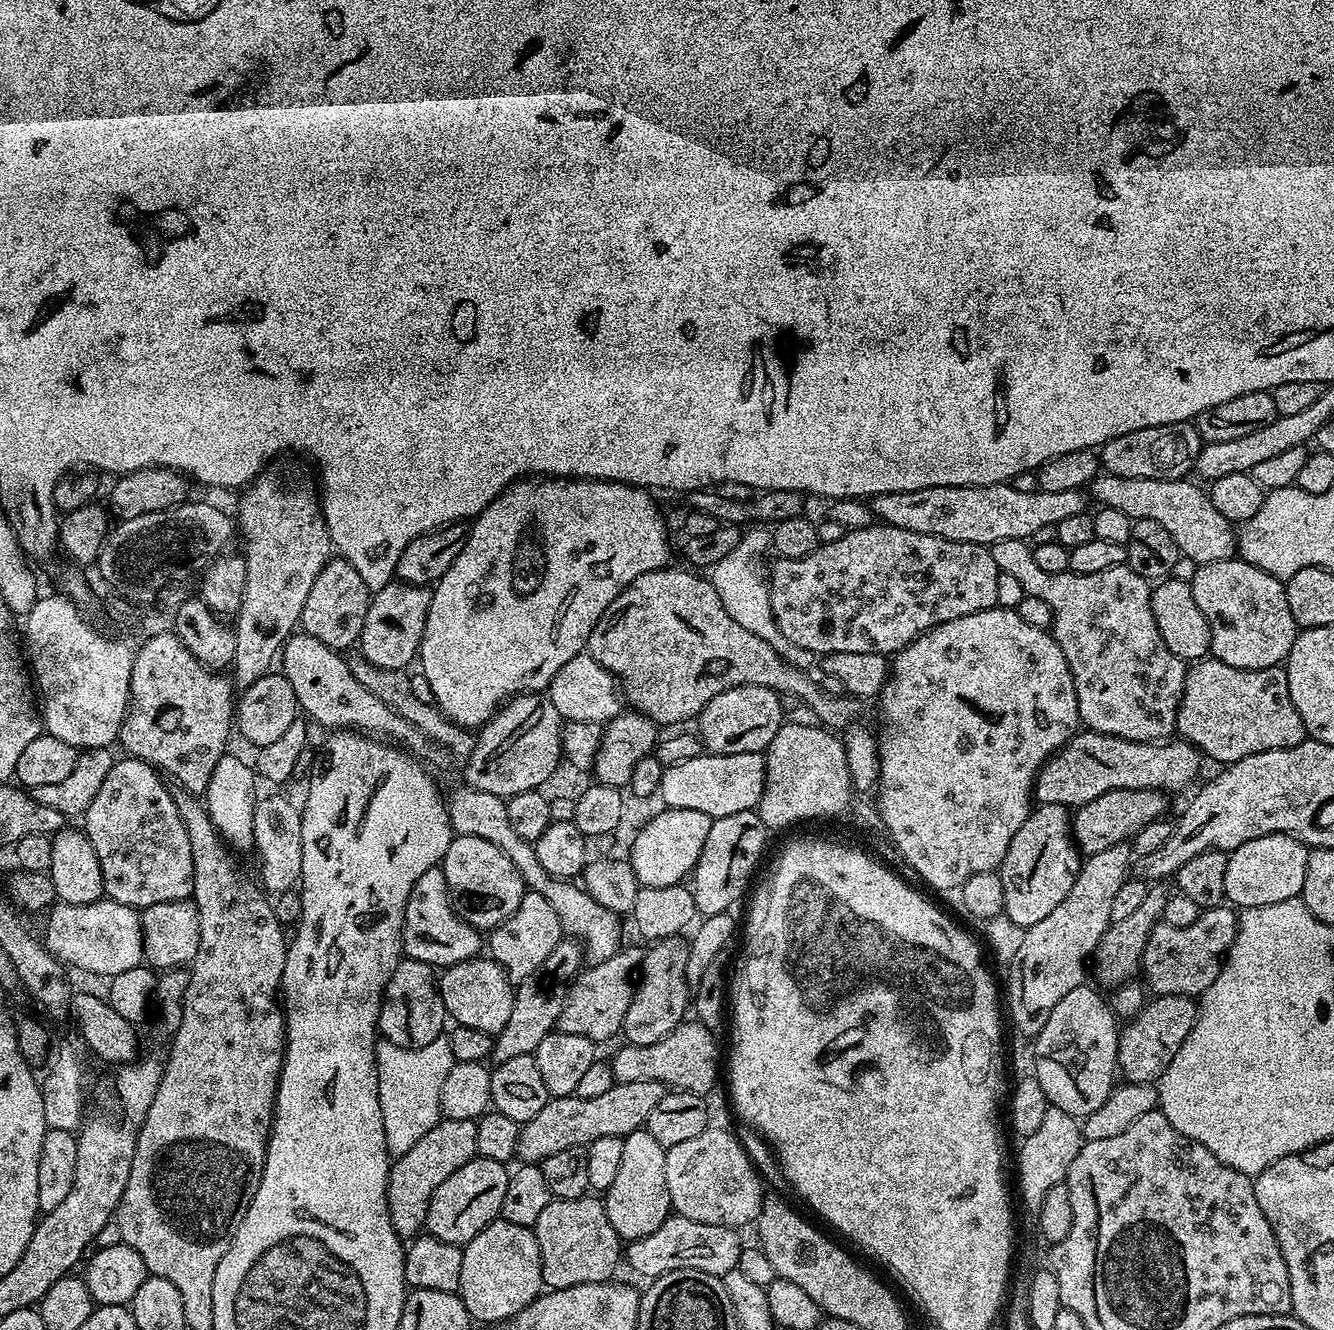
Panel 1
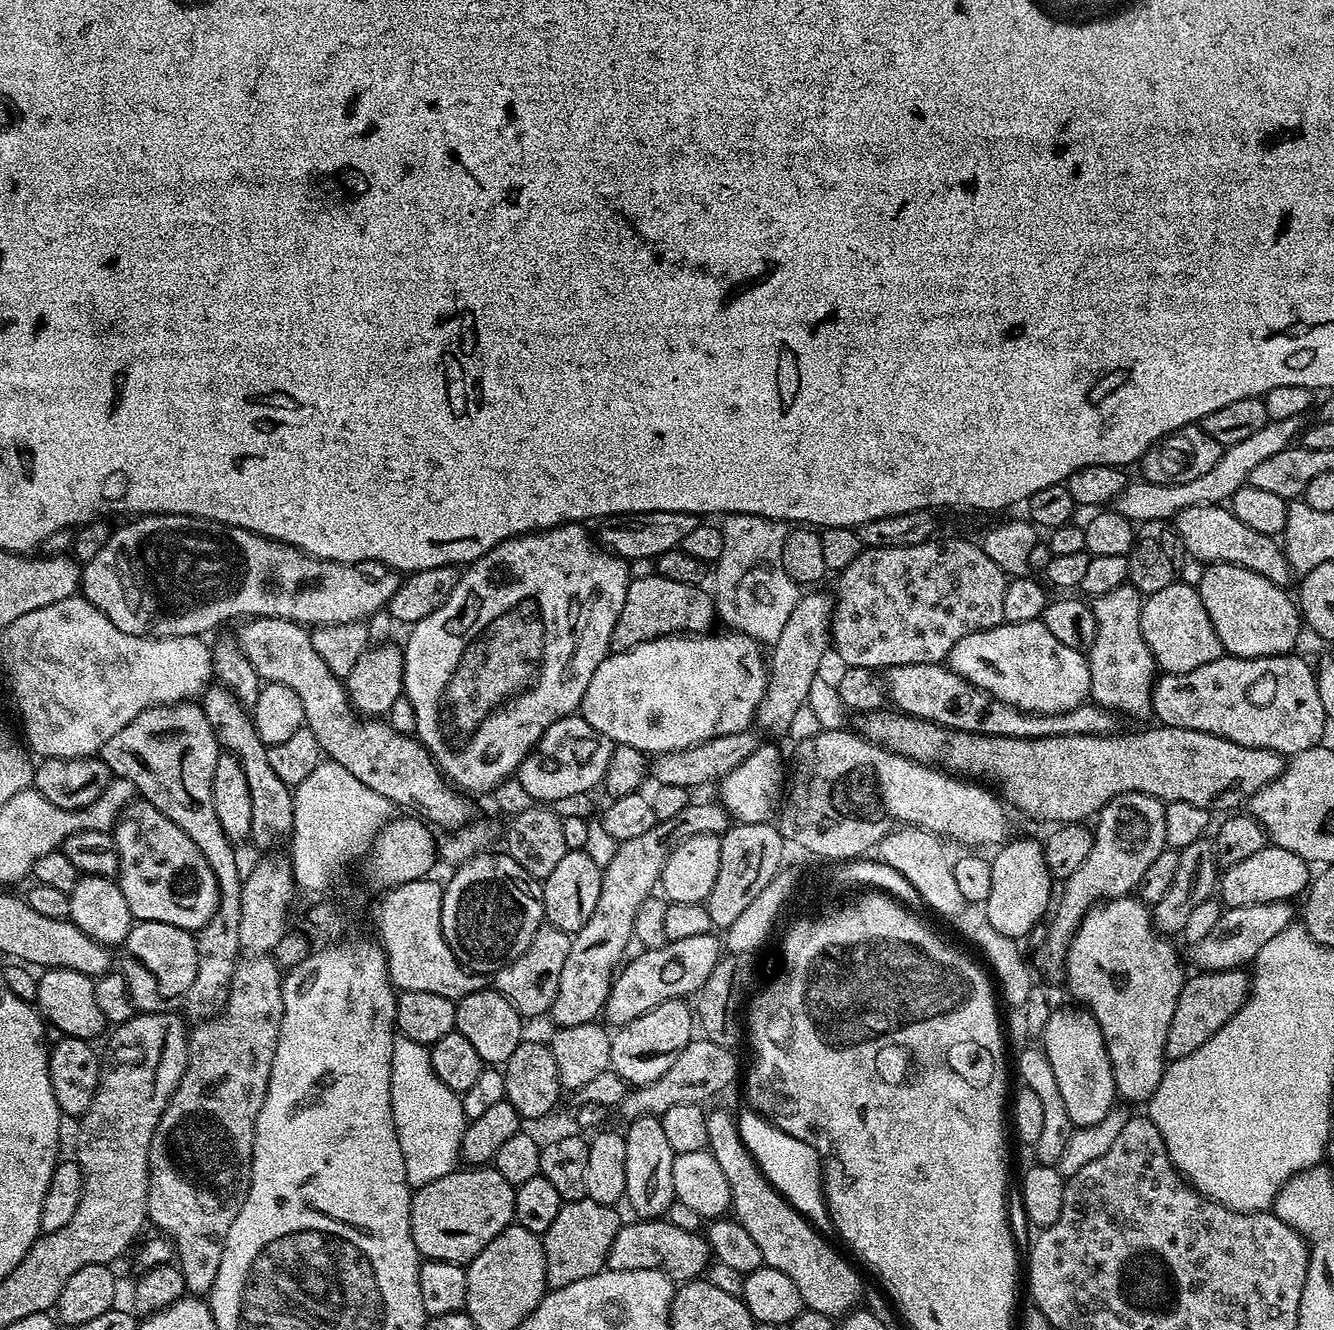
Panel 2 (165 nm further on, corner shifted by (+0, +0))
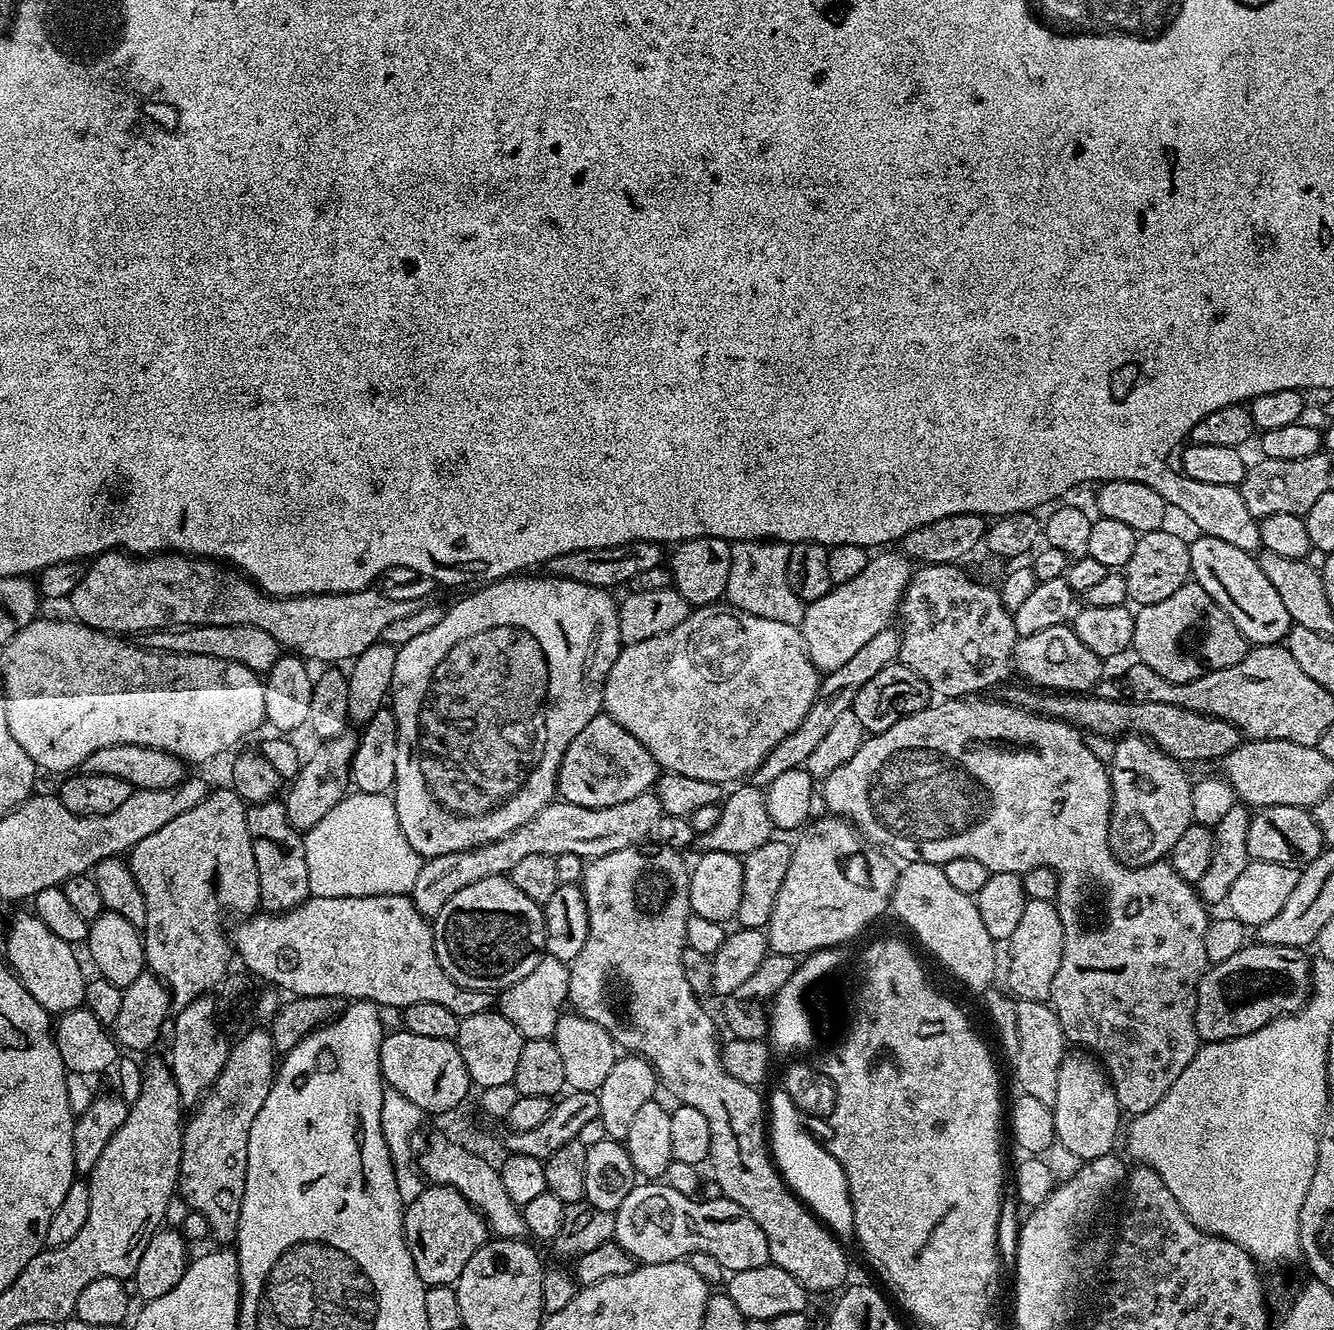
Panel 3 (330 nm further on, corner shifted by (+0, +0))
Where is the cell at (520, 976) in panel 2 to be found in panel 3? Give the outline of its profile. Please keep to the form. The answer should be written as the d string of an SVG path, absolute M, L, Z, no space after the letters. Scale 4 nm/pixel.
M545 954L538 966L522 978L522 982L514 982L514 986L499 993L498 1011L519 1030L525 1040L546 1040L554 1034L554 1026L558 1026L558 1018L564 1015L568 1004L568 970L569 965L565 961Z

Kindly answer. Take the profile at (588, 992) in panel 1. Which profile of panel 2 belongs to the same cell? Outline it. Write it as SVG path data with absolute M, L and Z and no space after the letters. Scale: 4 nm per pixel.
M707 932L698 934L698 938L669 940L663 948L646 948L637 953L632 961L629 959L617 971L613 979L602 1013L609 1025L634 1022L634 1018L667 1000L695 997L721 958L722 940L719 935Z

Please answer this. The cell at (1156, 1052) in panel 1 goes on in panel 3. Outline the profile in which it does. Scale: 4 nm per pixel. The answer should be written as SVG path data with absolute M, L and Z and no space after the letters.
M1249 943L1226 962L1211 965L1198 982L1194 1026L1201 1041L1250 1034L1280 1016L1295 1014L1312 995L1312 965L1299 948Z

